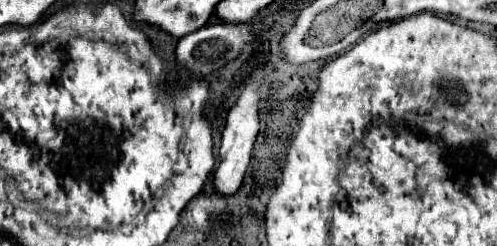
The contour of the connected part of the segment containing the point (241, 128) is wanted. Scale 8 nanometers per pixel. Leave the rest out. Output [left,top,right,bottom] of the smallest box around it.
[211,84,259,196]

